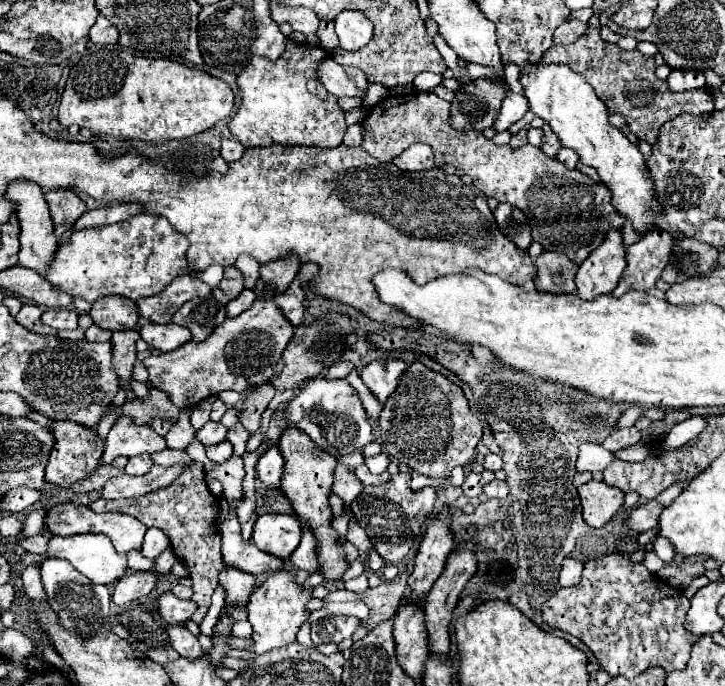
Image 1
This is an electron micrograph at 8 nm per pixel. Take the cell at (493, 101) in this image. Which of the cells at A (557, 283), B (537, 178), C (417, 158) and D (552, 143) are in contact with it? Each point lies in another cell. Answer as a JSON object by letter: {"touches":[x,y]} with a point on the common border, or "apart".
{"A":"apart","B":{"touches":[455,128]},"C":"apart","D":"apart"}

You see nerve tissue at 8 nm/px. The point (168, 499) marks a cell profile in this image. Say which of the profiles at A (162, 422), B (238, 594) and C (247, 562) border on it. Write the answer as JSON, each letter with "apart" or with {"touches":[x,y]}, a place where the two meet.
{"A":"apart","B":{"touches":[219,575]},"C":{"touches":[220,547]}}

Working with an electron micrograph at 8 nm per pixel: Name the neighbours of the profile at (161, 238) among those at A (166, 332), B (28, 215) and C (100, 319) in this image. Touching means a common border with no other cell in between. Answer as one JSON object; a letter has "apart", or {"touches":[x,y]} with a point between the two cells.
{"A":"apart","B":{"touches":[53,261]},"C":{"touches":[115,295]}}

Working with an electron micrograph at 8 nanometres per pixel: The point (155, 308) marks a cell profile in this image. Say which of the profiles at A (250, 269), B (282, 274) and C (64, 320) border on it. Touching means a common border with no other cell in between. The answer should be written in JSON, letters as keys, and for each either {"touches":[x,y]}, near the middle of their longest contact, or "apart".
{"A":"apart","B":"apart","C":"apart"}

